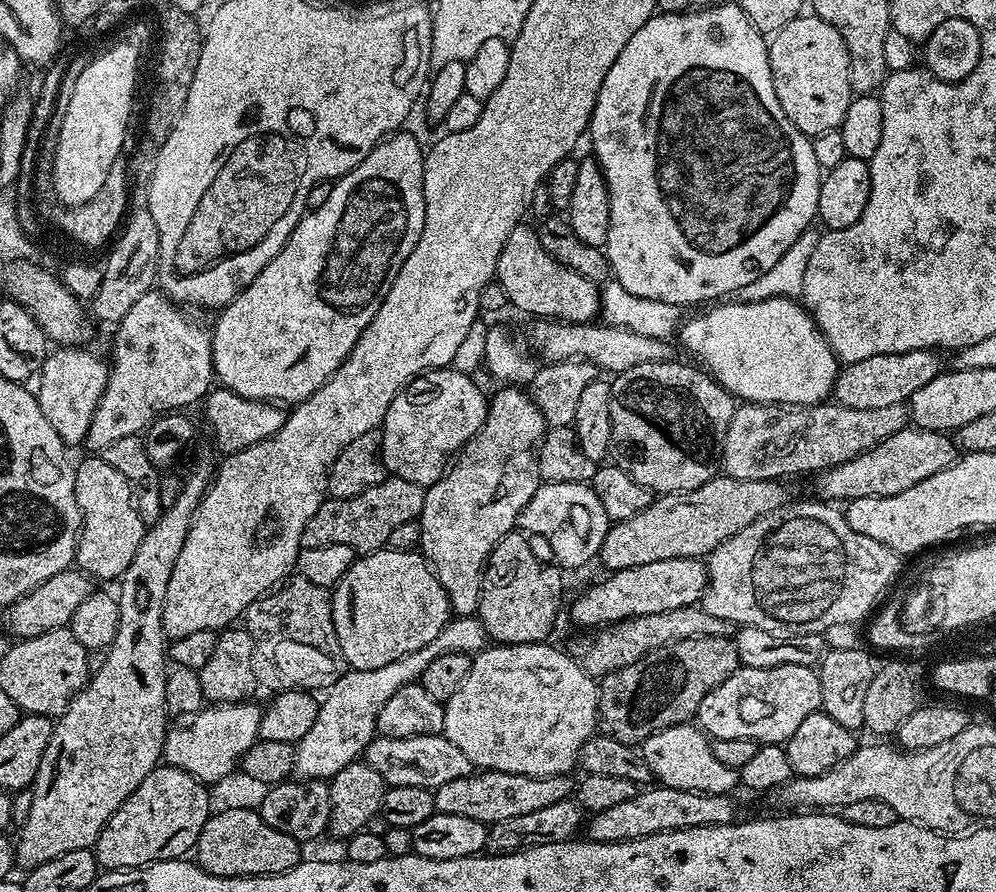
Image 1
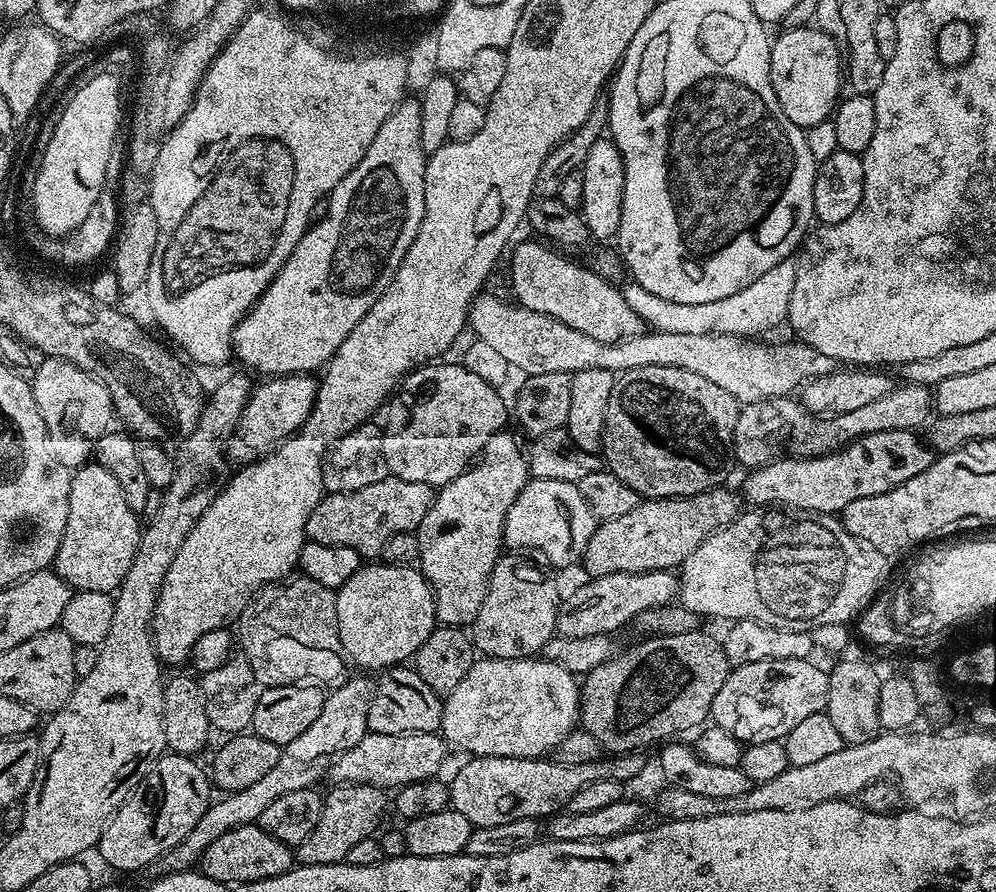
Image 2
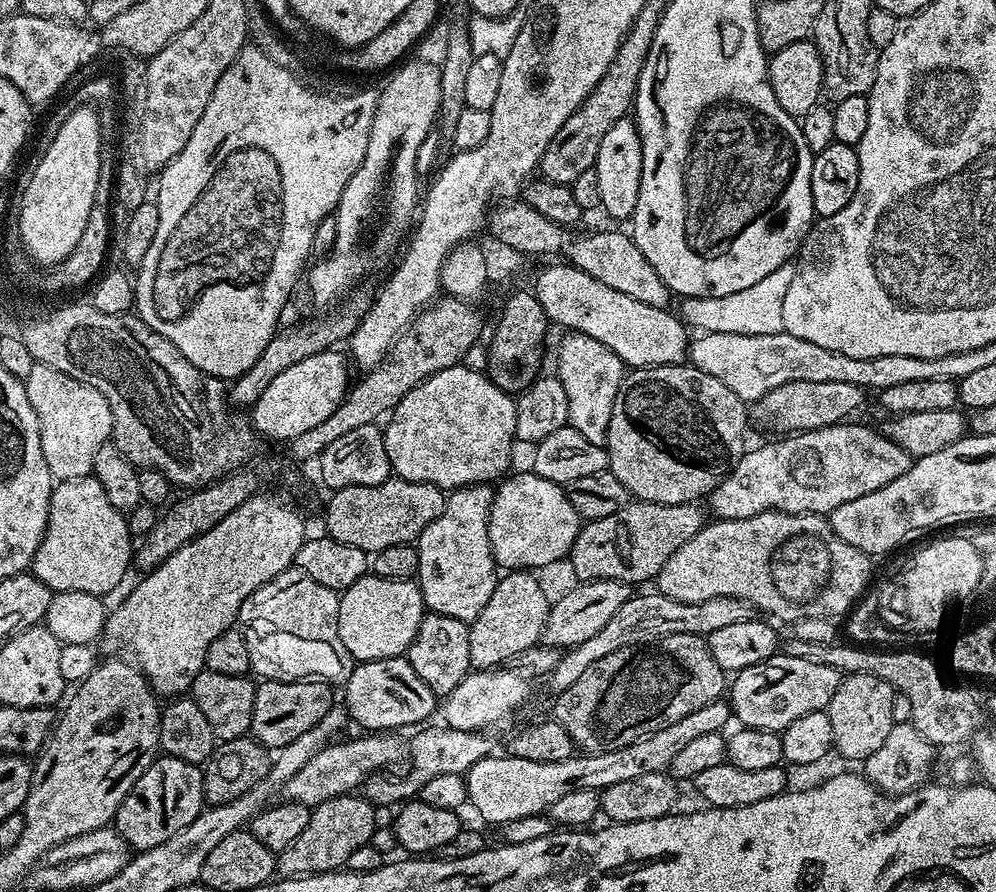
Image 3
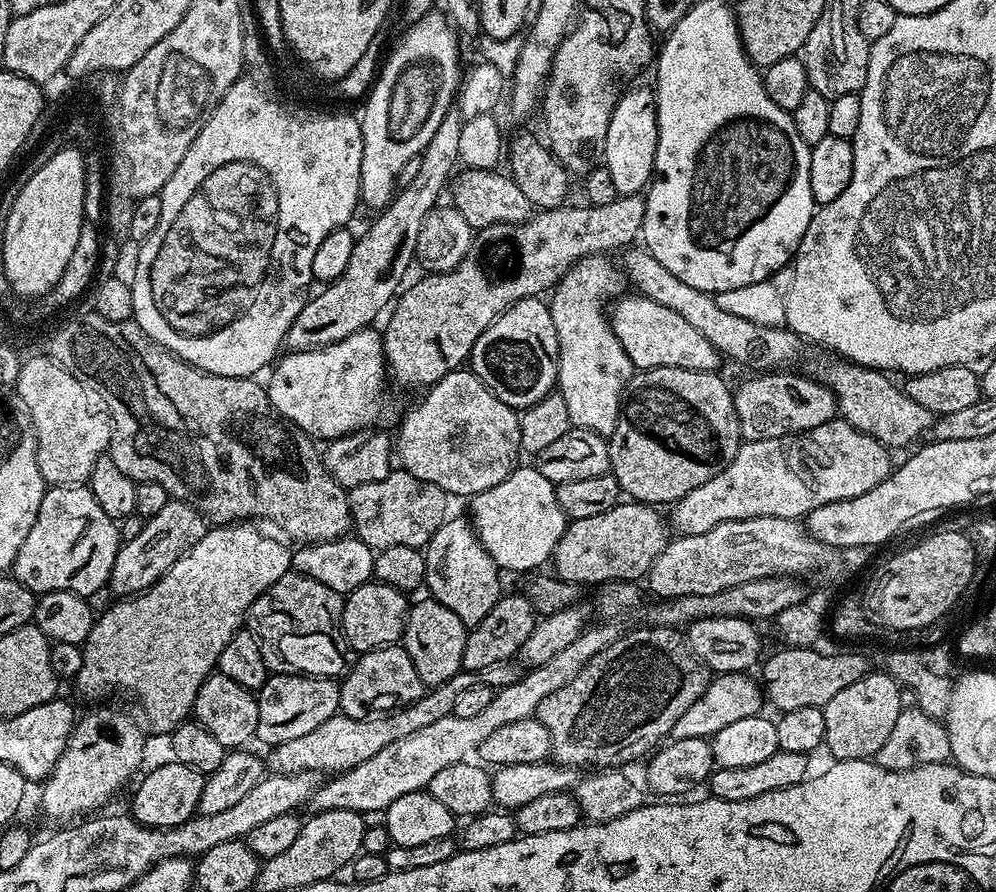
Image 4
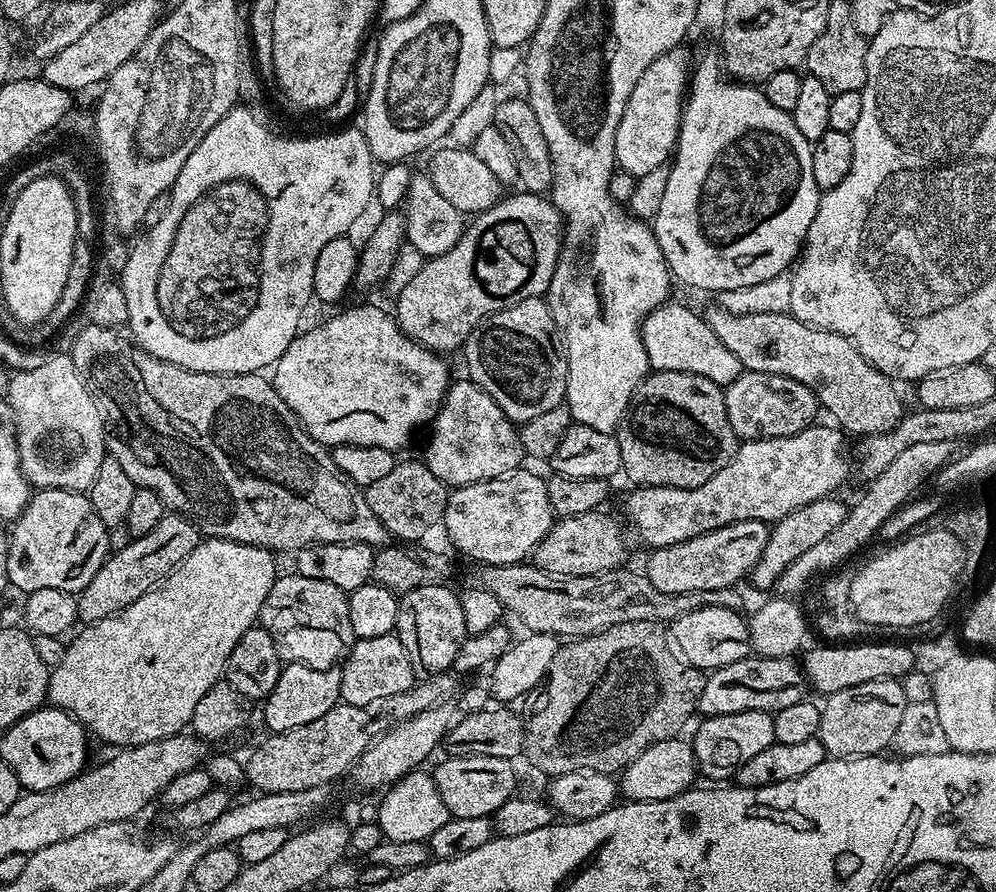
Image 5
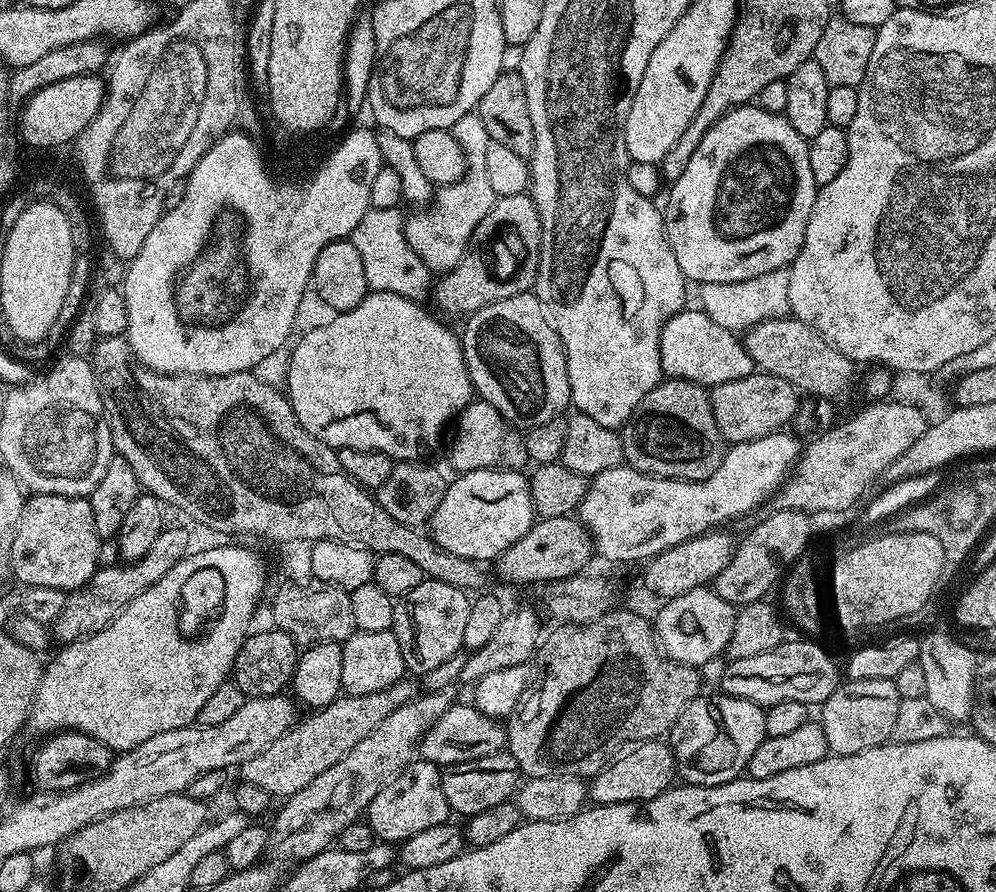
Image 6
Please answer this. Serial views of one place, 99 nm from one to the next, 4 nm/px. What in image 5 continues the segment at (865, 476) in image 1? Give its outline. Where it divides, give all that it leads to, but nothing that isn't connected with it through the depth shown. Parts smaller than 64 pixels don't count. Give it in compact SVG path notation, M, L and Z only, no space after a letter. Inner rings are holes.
M817 423L815 426L810 428L803 428L798 434L790 434L789 436L783 436L782 438L766 438L765 440L745 440L743 443L737 447L736 453L734 454L734 458L730 462L726 462L726 466L722 466L722 470L718 470L718 474L714 474L714 478L710 478L710 482L702 482L702 486L694 486L693 488L671 488L670 486L636 486L631 490L632 493L628 496L628 501L625 502L624 508L628 511L628 516L632 519L632 524L636 527L636 532L641 536L642 539L645 540L646 543L649 544L649 549L655 550L661 548L662 546L674 546L674 542L686 542L690 538L698 538L698 534L706 534L710 530L718 530L722 526L730 526L731 524L737 524L738 522L746 522L747 520L761 520L766 525L773 525L776 521L781 520L782 518L786 518L786 514L794 514L794 510L798 510L802 506L806 506L810 502L814 502L815 500L821 500L824 496L832 496L835 493L835 488L840 488L844 484L844 479L848 476L848 444L844 439L846 439L845 433L841 431L839 427L831 426L832 428L827 428L826 425Z

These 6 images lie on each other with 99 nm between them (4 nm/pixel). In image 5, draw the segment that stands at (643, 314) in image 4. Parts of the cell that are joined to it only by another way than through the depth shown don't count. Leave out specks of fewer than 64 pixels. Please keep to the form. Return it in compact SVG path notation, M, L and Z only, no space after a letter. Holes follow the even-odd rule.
M669 302L655 308L644 319L642 335L648 362L653 369L698 374L702 378L710 378L710 382L721 386L727 386L740 377L742 369L733 351L722 344L714 330L710 330L710 326L699 311L691 312L684 304Z

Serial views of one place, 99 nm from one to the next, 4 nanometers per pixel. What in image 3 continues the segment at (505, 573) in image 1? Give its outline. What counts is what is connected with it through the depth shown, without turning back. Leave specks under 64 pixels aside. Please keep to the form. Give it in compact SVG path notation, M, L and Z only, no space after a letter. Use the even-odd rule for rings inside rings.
M512 570L501 575L494 586L494 594L490 594L490 602L486 602L482 614L478 614L478 618L468 624L470 662L473 669L487 670L507 665L514 658L514 654L522 654L522 650L530 650L535 644L541 643L550 607L550 596L548 600L543 586L532 576L535 575L528 570Z

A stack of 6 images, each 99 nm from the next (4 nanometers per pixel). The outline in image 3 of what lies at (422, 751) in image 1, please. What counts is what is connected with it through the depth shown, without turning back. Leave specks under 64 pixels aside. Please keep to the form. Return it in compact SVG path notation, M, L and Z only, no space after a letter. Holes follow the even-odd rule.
M360 734L357 740L329 742L324 745L290 782L286 782L282 789L284 800L297 800L307 808L313 809L317 804L326 802L330 798L338 798L355 793L368 777L376 772L382 772L396 766L406 756L406 744L399 740L396 734Z

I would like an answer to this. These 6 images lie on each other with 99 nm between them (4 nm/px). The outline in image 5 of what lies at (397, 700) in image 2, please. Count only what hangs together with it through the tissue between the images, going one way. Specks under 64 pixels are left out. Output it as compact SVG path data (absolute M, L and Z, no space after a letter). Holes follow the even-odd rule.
M399 635L357 639L348 650L348 659L340 668L340 699L350 706L370 706L370 702L394 698L394 694L402 694L402 690L410 690L410 686L417 683L418 675L416 676L415 671L417 672L417 669L414 667L412 653L408 651L407 643Z

